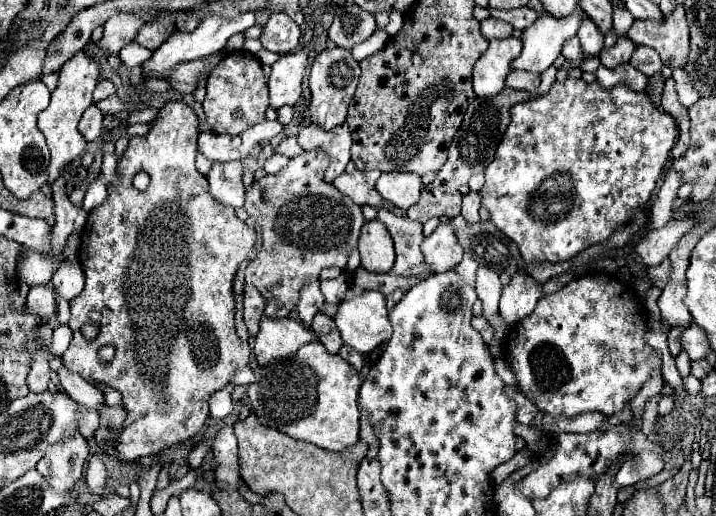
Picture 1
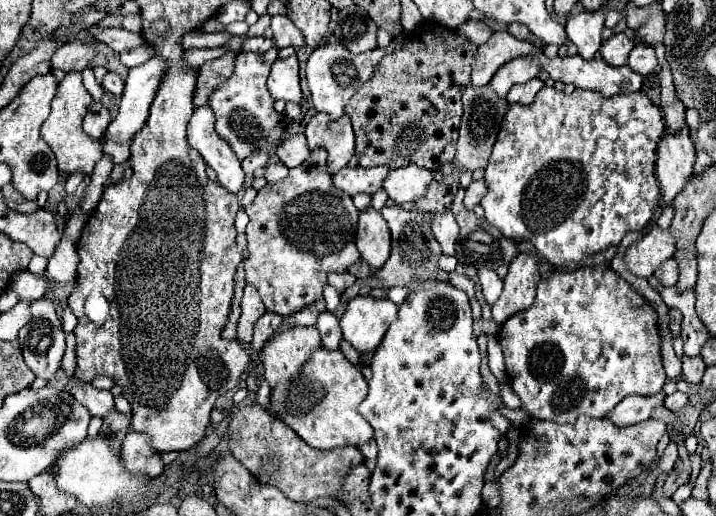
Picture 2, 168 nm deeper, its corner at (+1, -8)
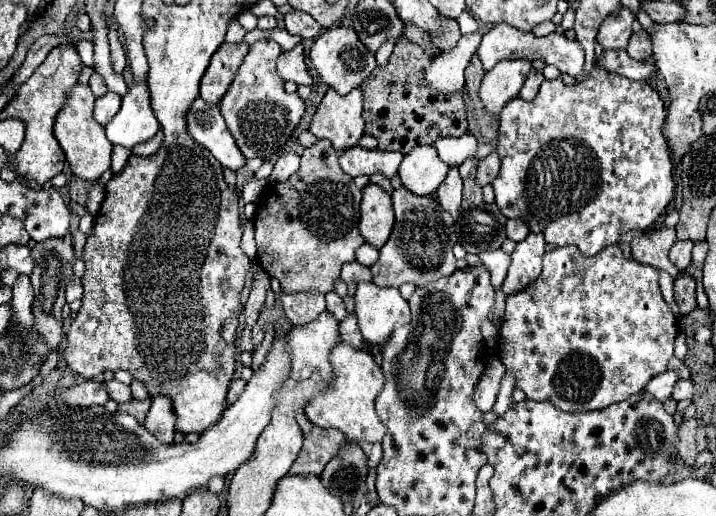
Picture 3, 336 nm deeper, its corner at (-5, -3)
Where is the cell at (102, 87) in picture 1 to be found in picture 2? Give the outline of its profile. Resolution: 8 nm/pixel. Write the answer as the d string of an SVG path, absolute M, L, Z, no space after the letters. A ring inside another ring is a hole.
M106 73L106 77L104 77L104 81L102 81L102 89L106 91L106 93L112 93L112 95L116 95L116 97L120 97L120 93L124 91L124 81L116 75L116 73Z

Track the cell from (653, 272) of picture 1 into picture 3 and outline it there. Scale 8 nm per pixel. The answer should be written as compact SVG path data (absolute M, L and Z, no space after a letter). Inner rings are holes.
M676 240L670 248L670 260L676 264L680 272L684 272L692 260L692 246L694 244L690 244L690 240Z

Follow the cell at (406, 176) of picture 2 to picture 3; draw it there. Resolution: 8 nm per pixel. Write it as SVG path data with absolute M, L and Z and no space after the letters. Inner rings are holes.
M416 146L404 156L398 174L402 178L402 186L418 196L426 196L436 192L448 168L450 166L440 160L434 146Z

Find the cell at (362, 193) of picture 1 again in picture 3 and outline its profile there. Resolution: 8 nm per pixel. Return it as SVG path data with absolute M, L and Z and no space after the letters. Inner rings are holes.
M348 148L342 156L340 156L340 166L342 170L356 178L360 174L384 174L388 178L392 178L398 172L398 166L402 162L402 152L386 152L386 150L368 150L368 148Z

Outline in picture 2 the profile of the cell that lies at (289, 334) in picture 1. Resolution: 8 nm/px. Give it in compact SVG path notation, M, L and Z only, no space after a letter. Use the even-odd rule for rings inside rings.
M292 327L276 333L258 351L264 367L264 379L274 387L300 373L308 355L320 347L320 333L316 327Z

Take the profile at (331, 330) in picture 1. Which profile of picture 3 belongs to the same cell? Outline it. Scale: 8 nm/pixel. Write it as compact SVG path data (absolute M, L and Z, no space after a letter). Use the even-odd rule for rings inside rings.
M334 290L326 294L326 308L334 314L334 318L338 318L338 322L346 318L346 308L344 308L344 302L342 302L342 298L340 298Z

